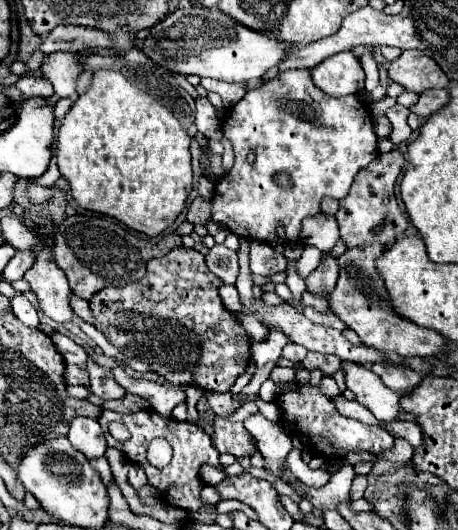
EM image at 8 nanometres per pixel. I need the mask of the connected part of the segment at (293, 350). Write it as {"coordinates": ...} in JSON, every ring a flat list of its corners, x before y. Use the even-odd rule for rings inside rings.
{"coordinates":[[287,344,287,346,283,348,283,352,281,352,283,358,293,360,293,362,301,362,301,360,305,358,305,354,307,354,307,350,305,350,303,346,297,346,297,344]]}

